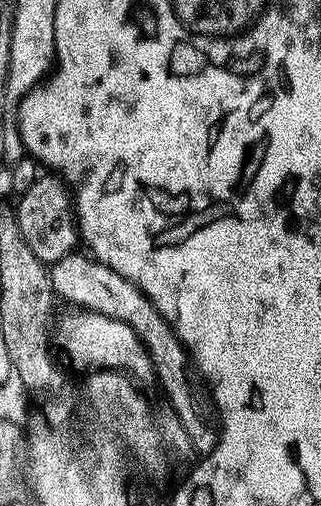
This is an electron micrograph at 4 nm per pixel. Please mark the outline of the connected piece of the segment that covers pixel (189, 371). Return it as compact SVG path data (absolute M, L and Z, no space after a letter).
M74 253L55 261L48 268L48 273L58 300L66 299L74 308L115 317L115 321L123 321L123 325L131 325L131 329L135 329L153 362L156 382L161 382L161 387L173 406L170 407L172 414L176 415L182 429L187 433L190 448L194 452L197 450L198 456L208 455L217 443L215 408L206 388L200 382L193 383L195 371L191 366L191 356L169 322L161 316L159 309L155 309L149 298L134 283L127 281L127 277L119 277L115 269L85 253Z

